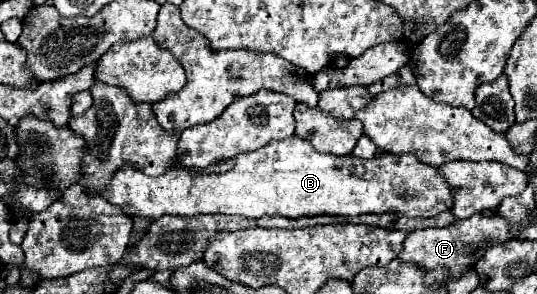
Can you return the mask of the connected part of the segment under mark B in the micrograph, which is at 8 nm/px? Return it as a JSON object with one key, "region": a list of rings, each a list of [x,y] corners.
{"region":[[[289,136],[281,142],[229,158],[233,168],[215,172],[225,158],[213,162],[203,174],[193,174],[181,166],[167,174],[151,178],[121,166],[113,174],[103,198],[117,204],[127,216],[161,218],[163,214],[195,216],[195,214],[235,214],[245,218],[261,216],[359,216],[359,214],[403,214],[431,218],[451,210],[453,196],[443,174],[435,166],[425,166],[413,154],[377,154],[371,160],[357,156],[335,156],[317,152],[309,140]]]}

